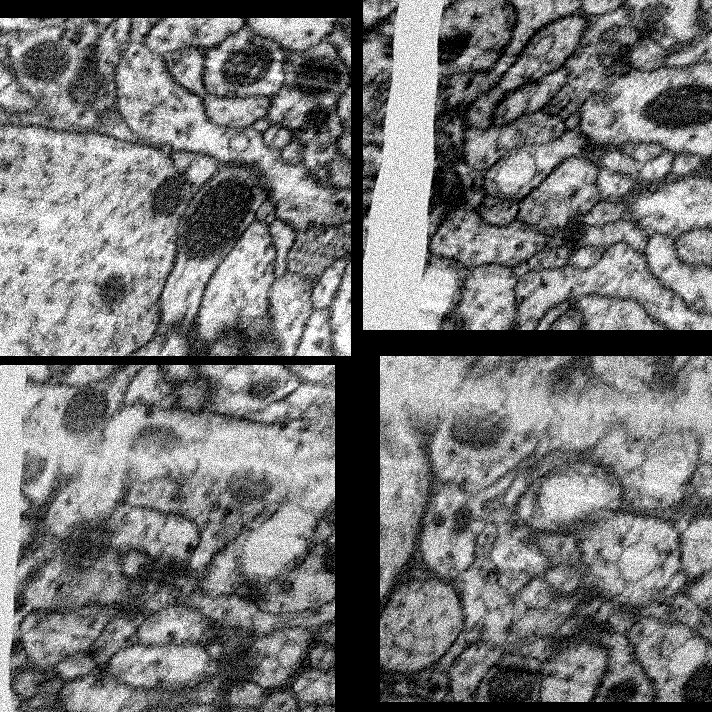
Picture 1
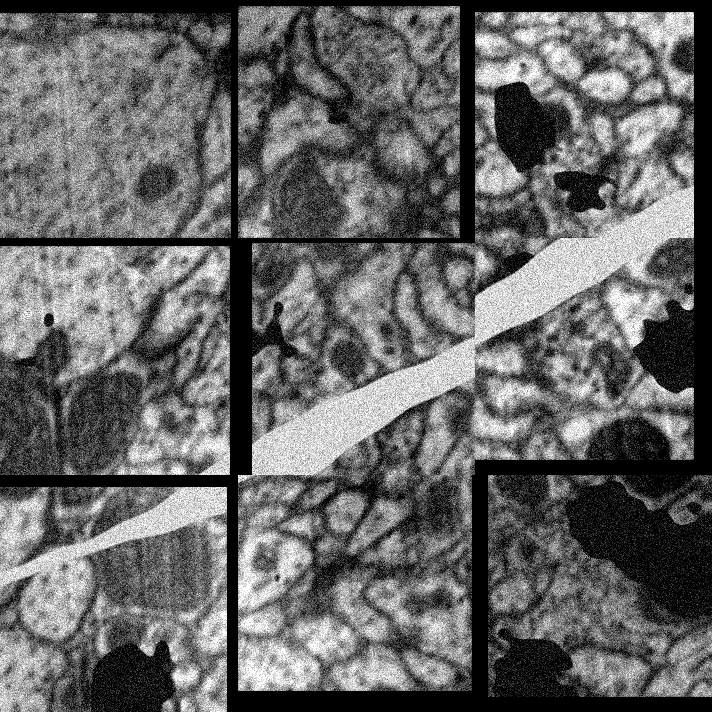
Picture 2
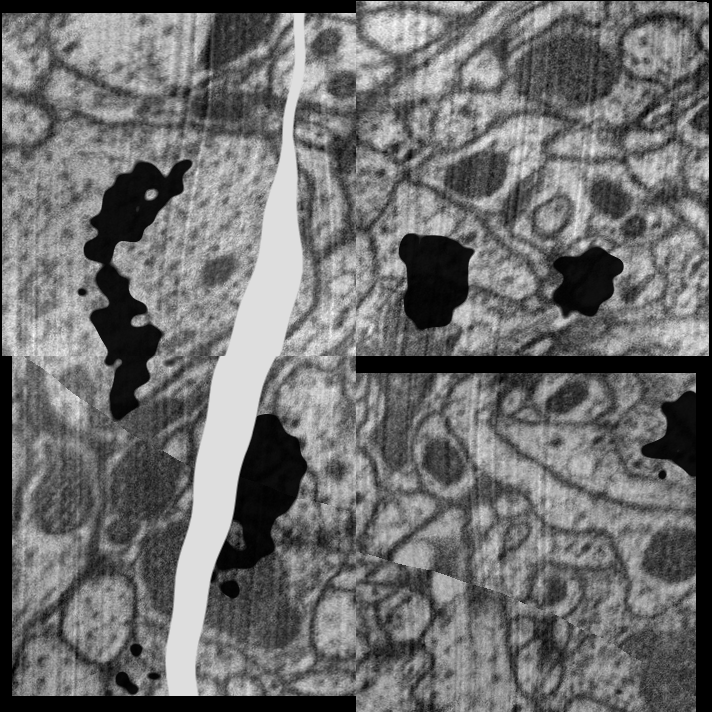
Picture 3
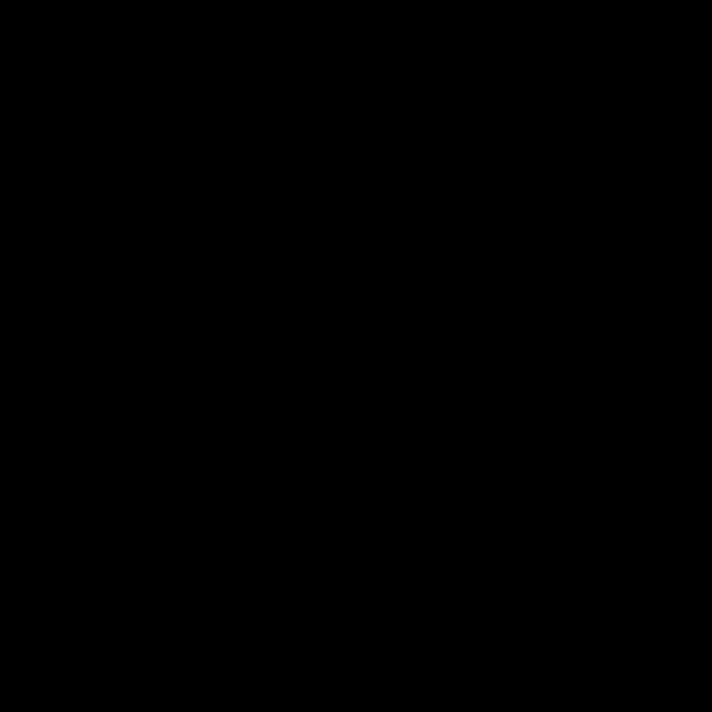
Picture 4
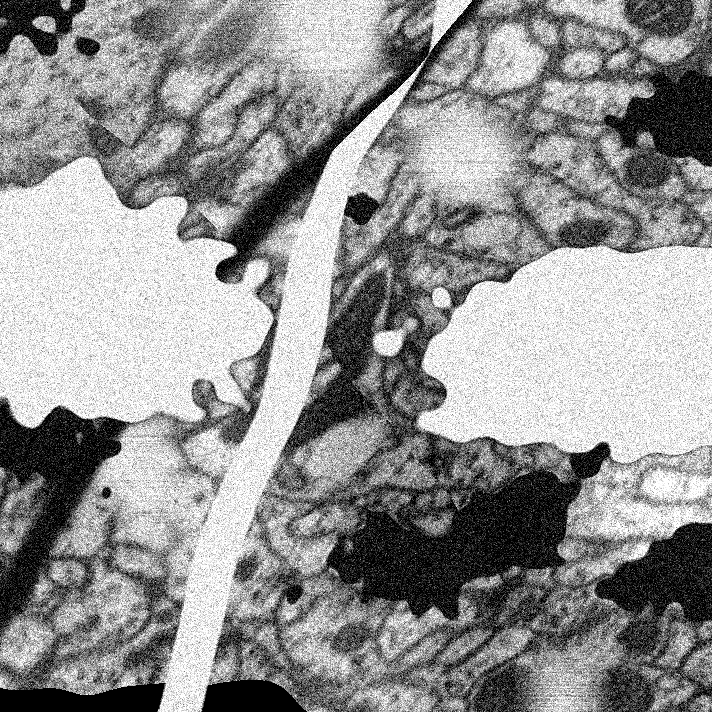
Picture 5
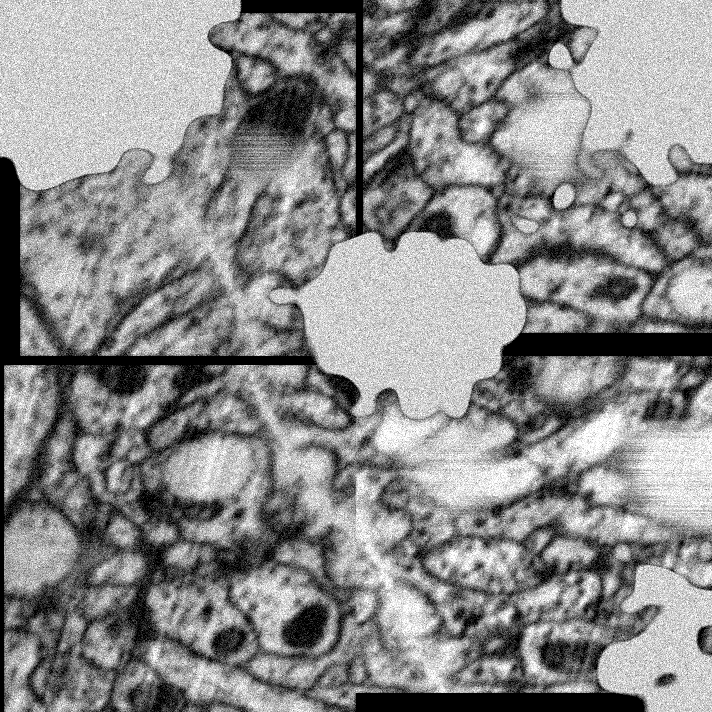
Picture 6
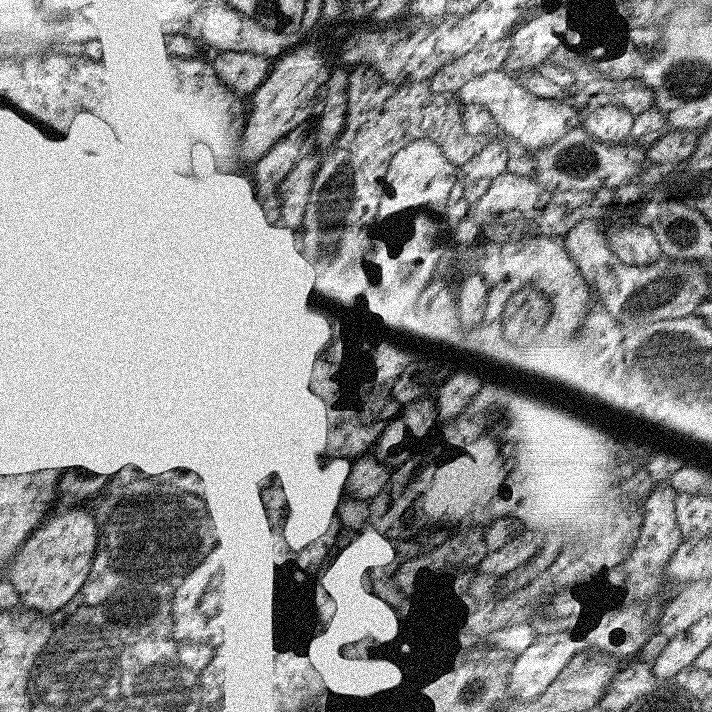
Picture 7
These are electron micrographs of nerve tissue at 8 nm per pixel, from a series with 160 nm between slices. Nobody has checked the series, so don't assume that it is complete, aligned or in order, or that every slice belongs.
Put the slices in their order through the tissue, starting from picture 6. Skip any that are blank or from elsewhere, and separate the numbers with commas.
6, 1, 5, 7, 2, 3

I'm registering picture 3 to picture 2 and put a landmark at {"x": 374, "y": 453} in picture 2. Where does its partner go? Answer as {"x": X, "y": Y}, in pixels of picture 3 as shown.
{"x": 367, "y": 506}

